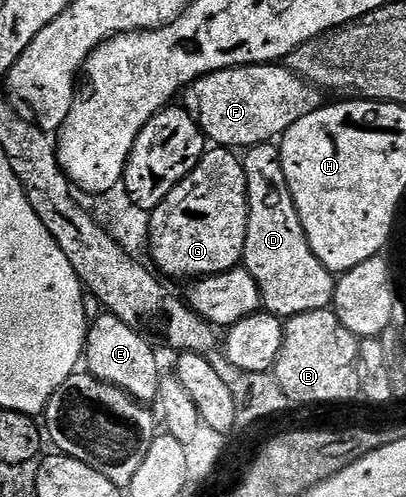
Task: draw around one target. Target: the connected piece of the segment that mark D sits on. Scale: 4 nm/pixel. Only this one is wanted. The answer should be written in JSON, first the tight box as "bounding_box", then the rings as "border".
{"bounding_box":[243,143,335,319],"border":[[[273,143],[252,146],[244,154],[243,164],[245,193],[249,196],[243,267],[259,287],[264,312],[288,319],[307,311],[330,308],[335,277],[323,263],[319,263],[307,243],[303,223],[283,175],[278,146]]]}

